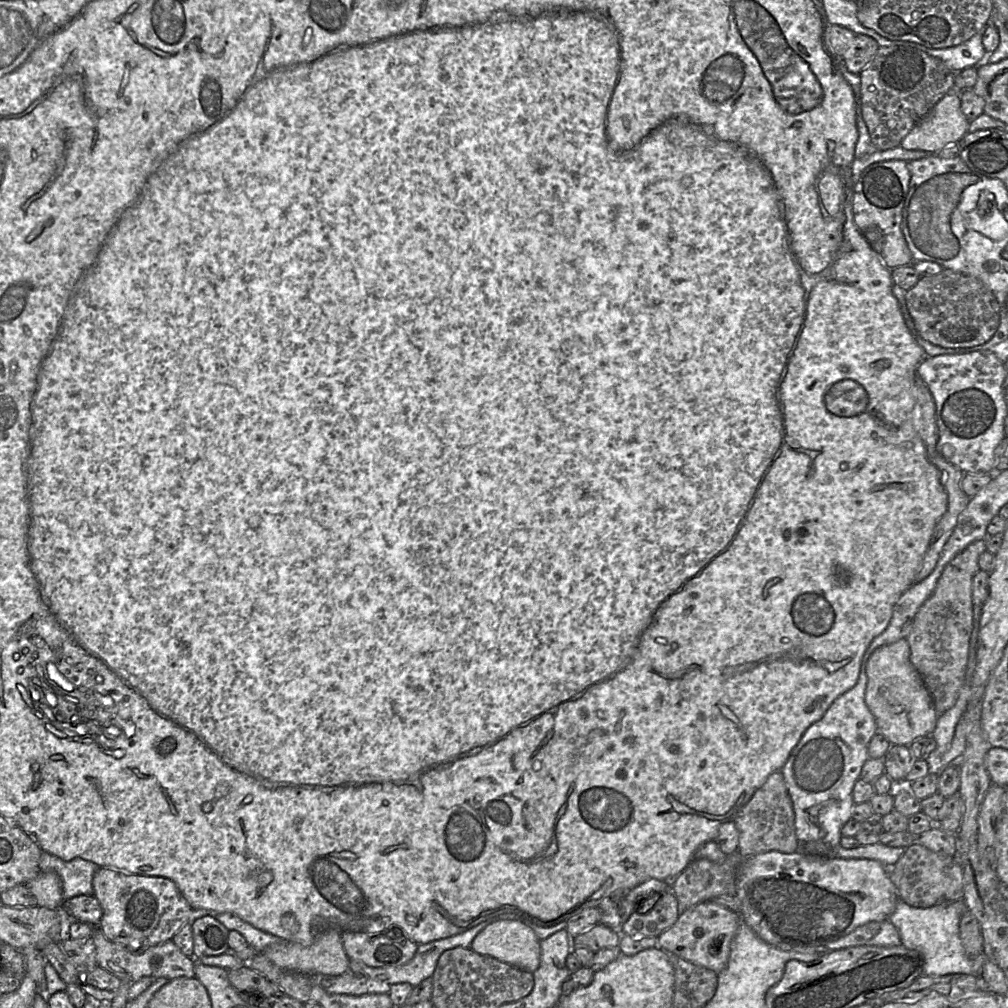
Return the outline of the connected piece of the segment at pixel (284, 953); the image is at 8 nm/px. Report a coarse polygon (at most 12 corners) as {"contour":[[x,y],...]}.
{"contour":[[338,929],[308,946],[283,941],[261,953],[283,970],[341,975],[350,963]]}

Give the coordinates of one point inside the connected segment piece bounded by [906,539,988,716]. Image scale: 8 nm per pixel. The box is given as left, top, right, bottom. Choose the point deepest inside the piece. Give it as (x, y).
(939, 640)

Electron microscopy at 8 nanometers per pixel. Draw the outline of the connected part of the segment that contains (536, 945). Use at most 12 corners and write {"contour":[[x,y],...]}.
{"contour":[[521,920],[496,921],[470,948],[533,974],[541,941]]}

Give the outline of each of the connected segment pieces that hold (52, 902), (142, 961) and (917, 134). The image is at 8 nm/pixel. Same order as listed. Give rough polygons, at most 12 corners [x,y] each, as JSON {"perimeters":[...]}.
{"perimeters":[[[41,872],[26,884],[39,907],[63,904],[63,885],[55,872]],[[91,937],[98,966],[122,982],[195,977],[195,958],[173,940],[136,954]],[[948,93],[902,140],[906,150],[957,144],[970,122]]]}

